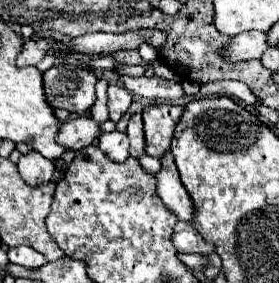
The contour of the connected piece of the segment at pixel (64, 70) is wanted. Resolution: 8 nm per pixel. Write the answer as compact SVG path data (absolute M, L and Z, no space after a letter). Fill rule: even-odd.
M73 63L53 65L43 73L49 105L77 115L83 115L95 103L95 83L97 77L93 71Z

